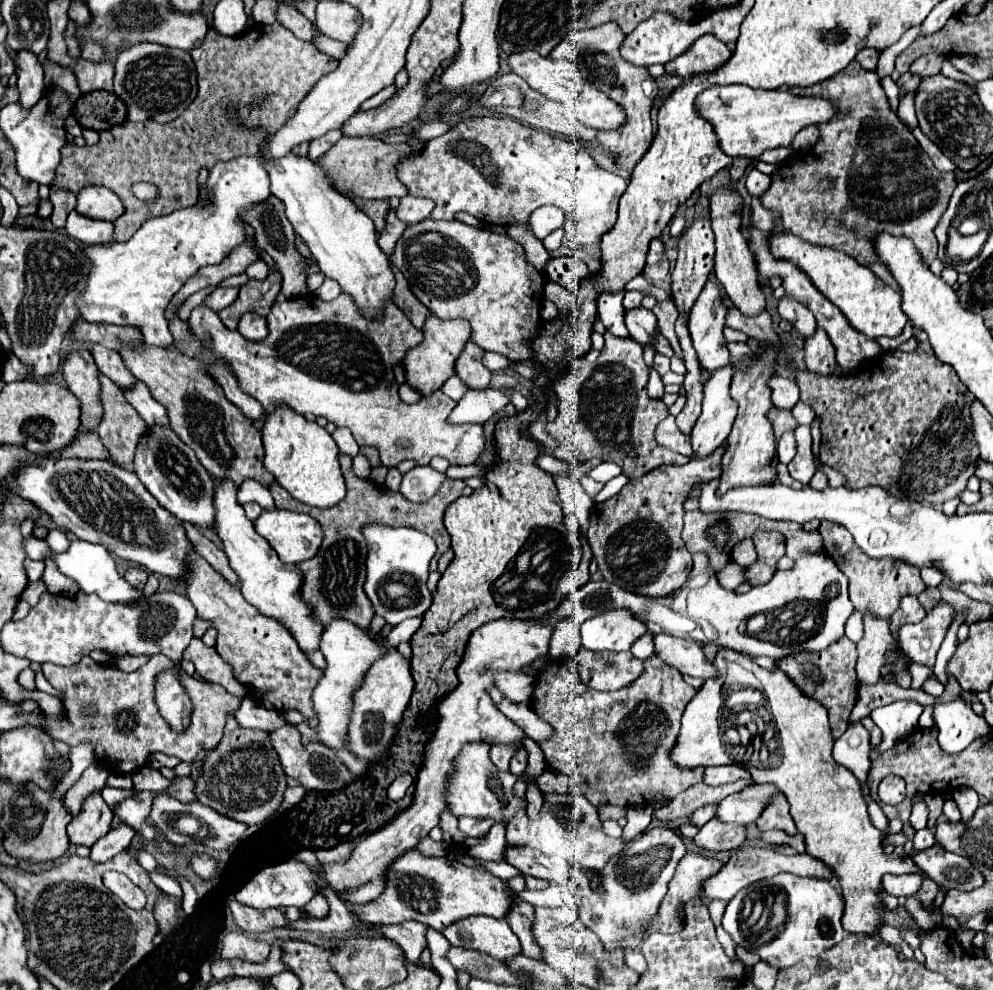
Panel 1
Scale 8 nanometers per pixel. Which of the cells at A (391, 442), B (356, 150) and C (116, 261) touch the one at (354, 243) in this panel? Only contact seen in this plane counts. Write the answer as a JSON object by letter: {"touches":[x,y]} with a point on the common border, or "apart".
{"A":{"touches":[361,309]},"B":{"touches":[330,183]},"C":{"touches":[268,174]}}

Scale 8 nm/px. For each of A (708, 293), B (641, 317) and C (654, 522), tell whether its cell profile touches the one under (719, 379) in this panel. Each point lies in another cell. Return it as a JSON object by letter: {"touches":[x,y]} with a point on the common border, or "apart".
{"A":{"touches":[719,368]},"B":"apart","C":{"touches":[706,455]}}

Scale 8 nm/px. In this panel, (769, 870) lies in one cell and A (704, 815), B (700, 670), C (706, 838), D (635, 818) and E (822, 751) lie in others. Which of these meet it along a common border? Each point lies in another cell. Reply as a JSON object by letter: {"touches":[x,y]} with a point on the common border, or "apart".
{"A":"apart","B":"apart","C":{"touches":[736,849]},"D":"apart","E":{"touches":[823,863]}}

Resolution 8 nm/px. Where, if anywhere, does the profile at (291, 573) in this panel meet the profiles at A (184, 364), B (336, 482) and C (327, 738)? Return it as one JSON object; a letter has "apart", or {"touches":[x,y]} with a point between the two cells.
{"A":{"touches":[228,478]},"B":"apart","C":{"touches":[319,638]}}

